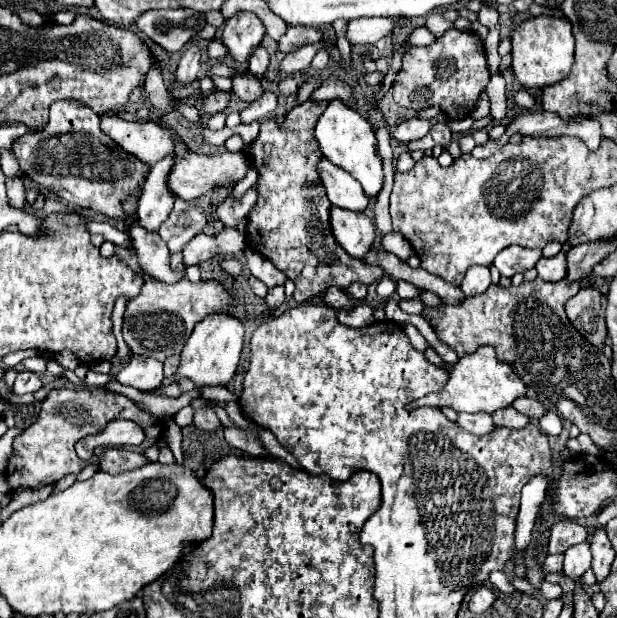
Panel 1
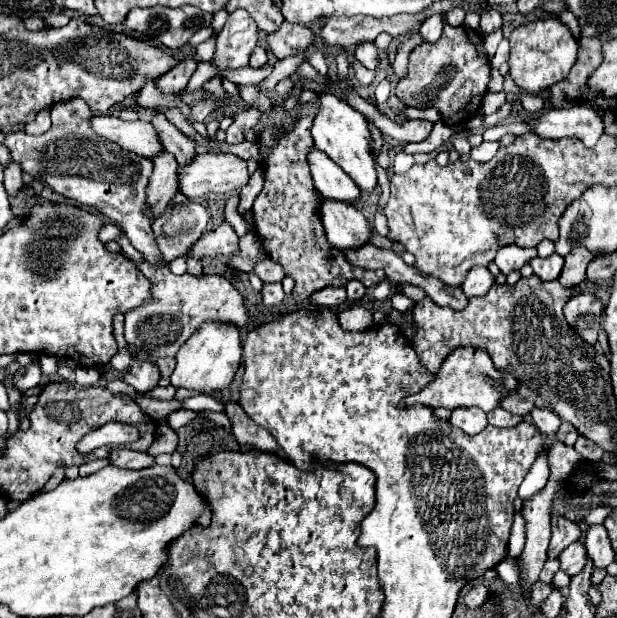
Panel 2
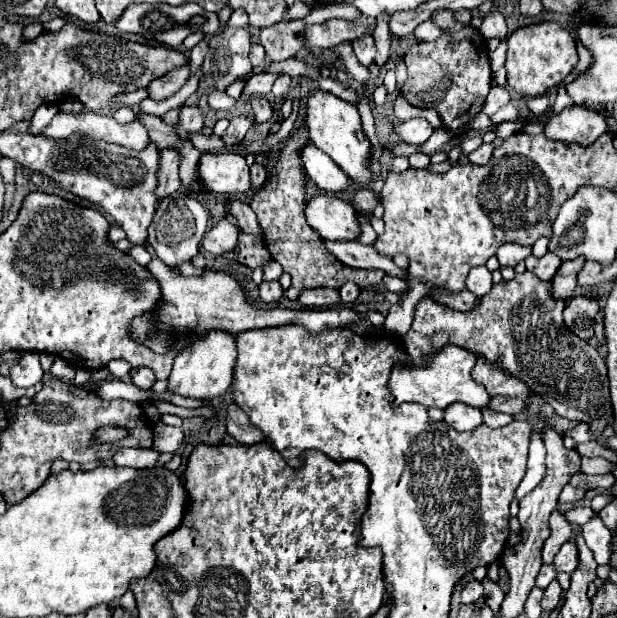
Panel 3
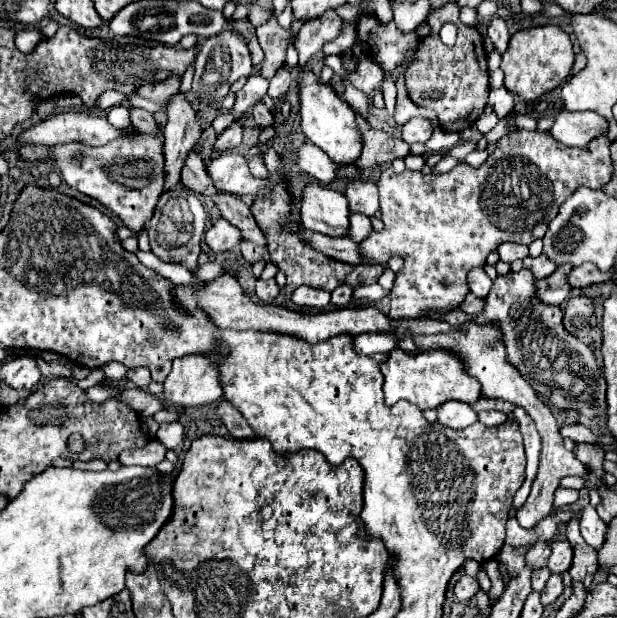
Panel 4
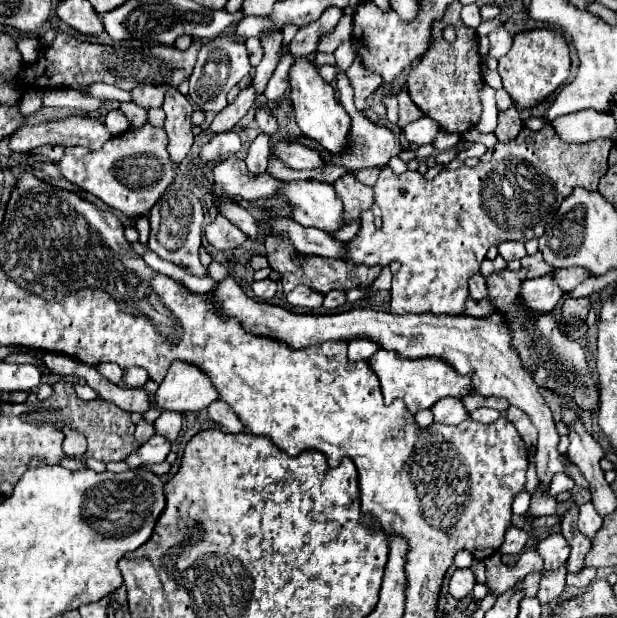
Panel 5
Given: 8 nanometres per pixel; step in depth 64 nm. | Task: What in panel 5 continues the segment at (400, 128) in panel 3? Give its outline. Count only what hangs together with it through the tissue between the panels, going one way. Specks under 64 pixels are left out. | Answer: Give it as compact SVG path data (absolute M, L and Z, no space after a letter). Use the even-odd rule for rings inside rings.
M420 118L420 120L416 120L404 128L406 140L410 144L416 144L416 146L432 144L438 132L440 132L440 128L432 118Z

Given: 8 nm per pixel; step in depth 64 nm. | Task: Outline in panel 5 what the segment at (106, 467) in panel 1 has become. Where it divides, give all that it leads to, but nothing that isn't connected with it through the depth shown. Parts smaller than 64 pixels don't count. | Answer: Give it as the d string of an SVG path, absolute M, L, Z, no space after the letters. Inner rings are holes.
M154 434L146 444L142 444L138 450L134 450L126 462L130 466L142 466L142 464L158 464L166 458L166 454L172 450L172 442L166 436Z

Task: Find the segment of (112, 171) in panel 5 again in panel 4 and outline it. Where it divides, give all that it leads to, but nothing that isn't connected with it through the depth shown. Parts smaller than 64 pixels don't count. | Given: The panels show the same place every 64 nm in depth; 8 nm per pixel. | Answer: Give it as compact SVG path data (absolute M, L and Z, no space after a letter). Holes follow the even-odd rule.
M132 134L108 142L98 148L84 144L58 144L52 146L54 170L60 172L68 186L98 200L110 208L128 228L140 232L152 218L154 206L164 192L164 134Z

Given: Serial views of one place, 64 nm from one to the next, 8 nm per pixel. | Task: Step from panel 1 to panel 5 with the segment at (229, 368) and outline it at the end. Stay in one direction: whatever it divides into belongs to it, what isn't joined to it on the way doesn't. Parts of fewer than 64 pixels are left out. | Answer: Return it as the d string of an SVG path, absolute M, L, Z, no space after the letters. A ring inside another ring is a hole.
M172 362L162 380L154 402L160 410L190 410L200 412L218 398L216 388L204 372L186 362Z

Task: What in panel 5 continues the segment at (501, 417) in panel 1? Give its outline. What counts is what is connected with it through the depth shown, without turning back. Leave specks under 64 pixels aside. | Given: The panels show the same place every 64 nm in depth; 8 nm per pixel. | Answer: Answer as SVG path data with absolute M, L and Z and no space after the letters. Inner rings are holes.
M476 408L476 410L472 410L468 416L470 416L470 420L490 424L490 422L494 422L494 420L500 418L500 412L494 410L494 408Z

